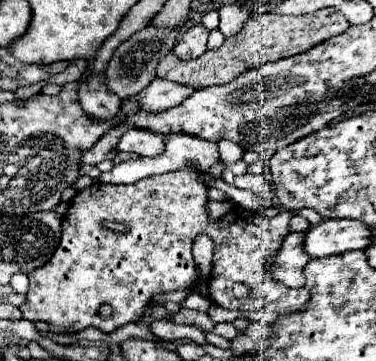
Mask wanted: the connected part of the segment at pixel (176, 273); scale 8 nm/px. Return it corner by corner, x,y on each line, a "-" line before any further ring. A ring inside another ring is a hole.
182,166
174,172
158,174
144,178
128,186
112,186
94,182
90,188
78,192
62,218
62,240
54,256
42,266
36,268
30,278
30,290
26,304
20,306
26,320
38,322
44,320
52,326
54,332
66,328
82,330
94,326
106,334
114,328
128,322
138,322
142,312
150,306
150,298
158,292
172,290
190,290
198,280
198,266
192,256
192,242
198,234
204,232
206,204
208,204
208,186
202,182
202,172
194,166
-
104,222
124,222
128,224
128,234
114,234
104,226
-
100,304
112,306
112,316
102,318
98,314

